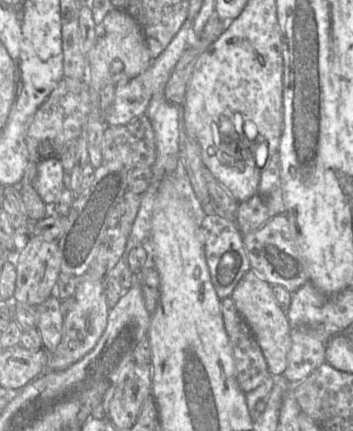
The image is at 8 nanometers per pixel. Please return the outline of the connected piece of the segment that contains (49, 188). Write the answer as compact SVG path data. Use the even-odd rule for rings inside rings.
M59 157L38 162L33 186L47 206L54 203L64 188L64 170Z

